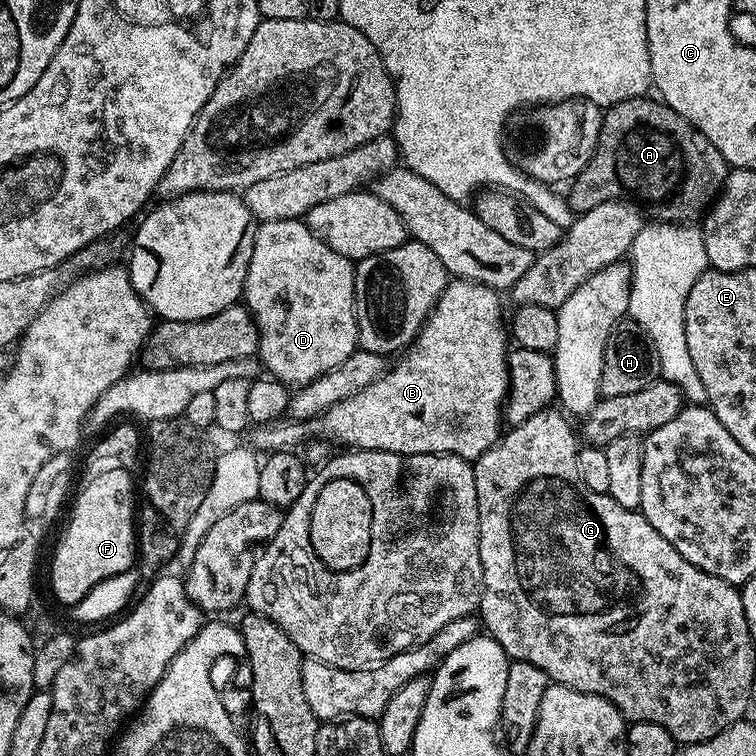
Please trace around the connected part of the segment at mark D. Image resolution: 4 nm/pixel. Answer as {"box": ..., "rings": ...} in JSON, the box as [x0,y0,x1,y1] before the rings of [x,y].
{"box":[242,219,358,389],"rings":[[[303,219],[266,220],[256,228],[242,300],[260,331],[258,359],[271,379],[280,380],[293,389],[302,388],[322,374],[342,366],[350,354],[358,351],[355,273],[353,261],[322,242],[322,238],[309,230]]]}

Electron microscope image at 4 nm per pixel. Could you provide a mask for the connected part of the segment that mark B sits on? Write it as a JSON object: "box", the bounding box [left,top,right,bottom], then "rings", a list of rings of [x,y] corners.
{"box":[247,279,510,462],"rings":[[[453,279],[444,287],[444,292],[432,307],[432,313],[420,327],[414,346],[404,354],[408,356],[401,355],[401,360],[393,363],[382,378],[370,382],[370,386],[358,394],[330,406],[312,420],[253,427],[247,433],[247,443],[257,453],[271,454],[295,449],[295,444],[303,445],[316,437],[333,445],[344,444],[340,446],[352,450],[397,452],[405,458],[443,452],[445,456],[460,456],[466,461],[475,462],[502,435],[502,413],[508,395],[510,340],[506,328],[503,328],[504,316],[500,313],[500,300],[496,296],[499,296],[497,289],[475,284],[473,280]]]}

